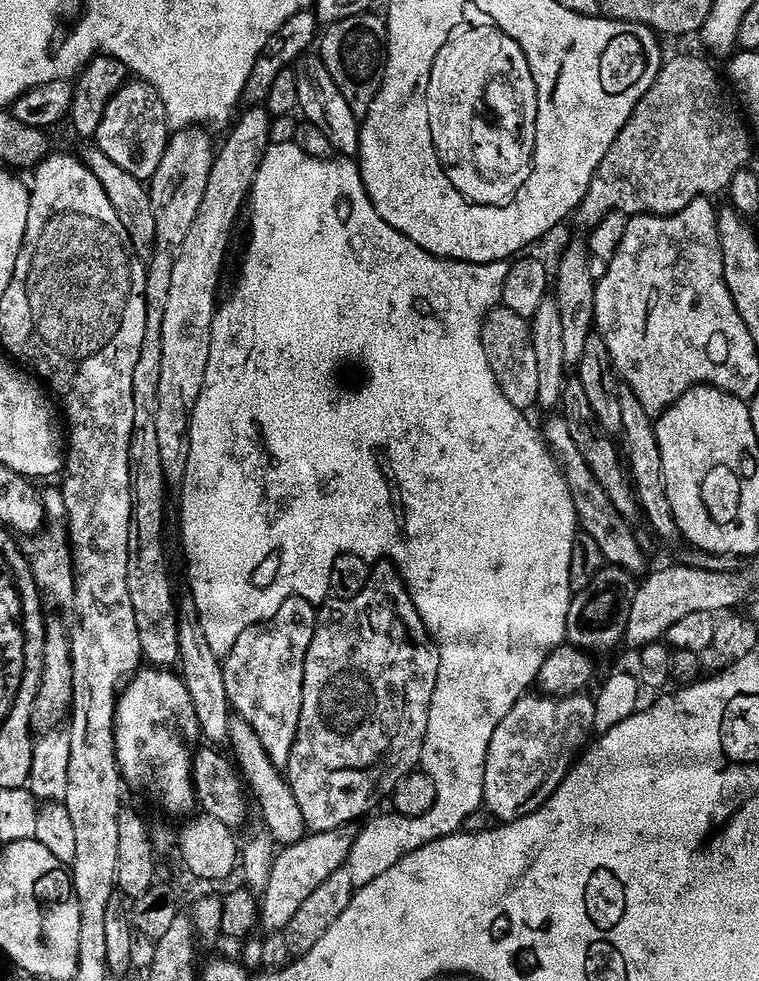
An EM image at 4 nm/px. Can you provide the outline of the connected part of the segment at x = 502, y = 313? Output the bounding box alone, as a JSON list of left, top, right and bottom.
[484,306,540,410]

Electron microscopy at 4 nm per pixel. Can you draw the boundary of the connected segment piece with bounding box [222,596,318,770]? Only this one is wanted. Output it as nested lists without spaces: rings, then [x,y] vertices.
[[[292,596],[274,614],[272,620],[264,624],[255,624],[246,630],[234,642],[228,655],[223,657],[224,682],[231,711],[239,719],[247,722],[258,736],[258,742],[266,750],[274,767],[284,770],[288,767],[288,759],[298,734],[300,715],[302,714],[302,694],[304,693],[304,663],[310,650],[310,642],[316,633],[317,609],[308,600],[300,596]]]

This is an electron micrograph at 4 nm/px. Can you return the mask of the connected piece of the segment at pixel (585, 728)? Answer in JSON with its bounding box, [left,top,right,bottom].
[484,695,597,822]

